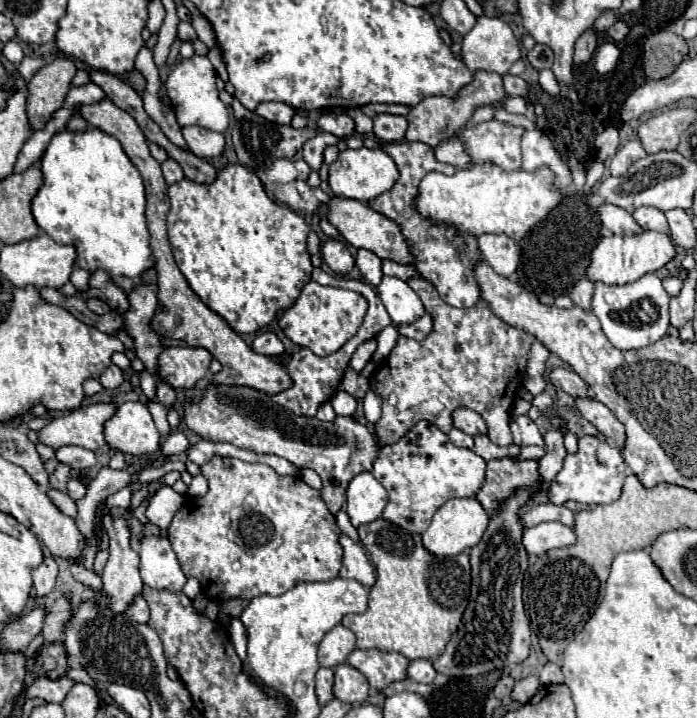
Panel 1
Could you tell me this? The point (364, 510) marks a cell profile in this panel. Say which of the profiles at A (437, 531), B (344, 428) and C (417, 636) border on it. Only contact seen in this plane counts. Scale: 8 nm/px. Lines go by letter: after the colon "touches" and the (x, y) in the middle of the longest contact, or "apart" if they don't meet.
A: apart
B: touches (350, 481)
C: touches (368, 522)

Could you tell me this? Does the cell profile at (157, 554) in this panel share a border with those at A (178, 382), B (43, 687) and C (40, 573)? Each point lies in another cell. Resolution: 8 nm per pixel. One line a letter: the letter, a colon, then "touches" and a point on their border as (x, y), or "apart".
A: apart
B: apart
C: apart

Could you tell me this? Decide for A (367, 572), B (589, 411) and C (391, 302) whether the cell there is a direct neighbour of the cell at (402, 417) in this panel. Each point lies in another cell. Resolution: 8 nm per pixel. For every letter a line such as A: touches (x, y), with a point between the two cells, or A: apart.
A: apart
B: apart
C: touches (417, 294)

